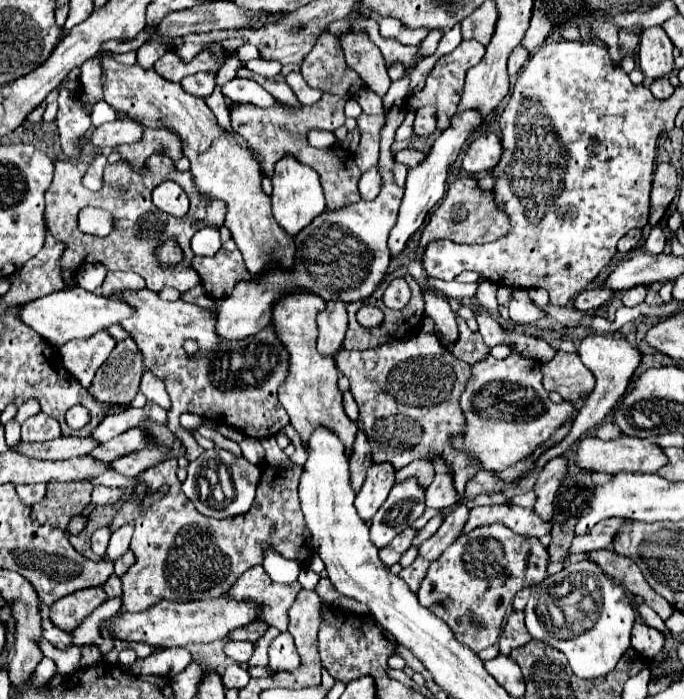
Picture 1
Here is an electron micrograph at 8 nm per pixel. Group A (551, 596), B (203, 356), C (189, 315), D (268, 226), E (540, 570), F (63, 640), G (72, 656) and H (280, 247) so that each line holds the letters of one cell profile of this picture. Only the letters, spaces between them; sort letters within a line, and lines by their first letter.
A
B C
D H
E
F
G

